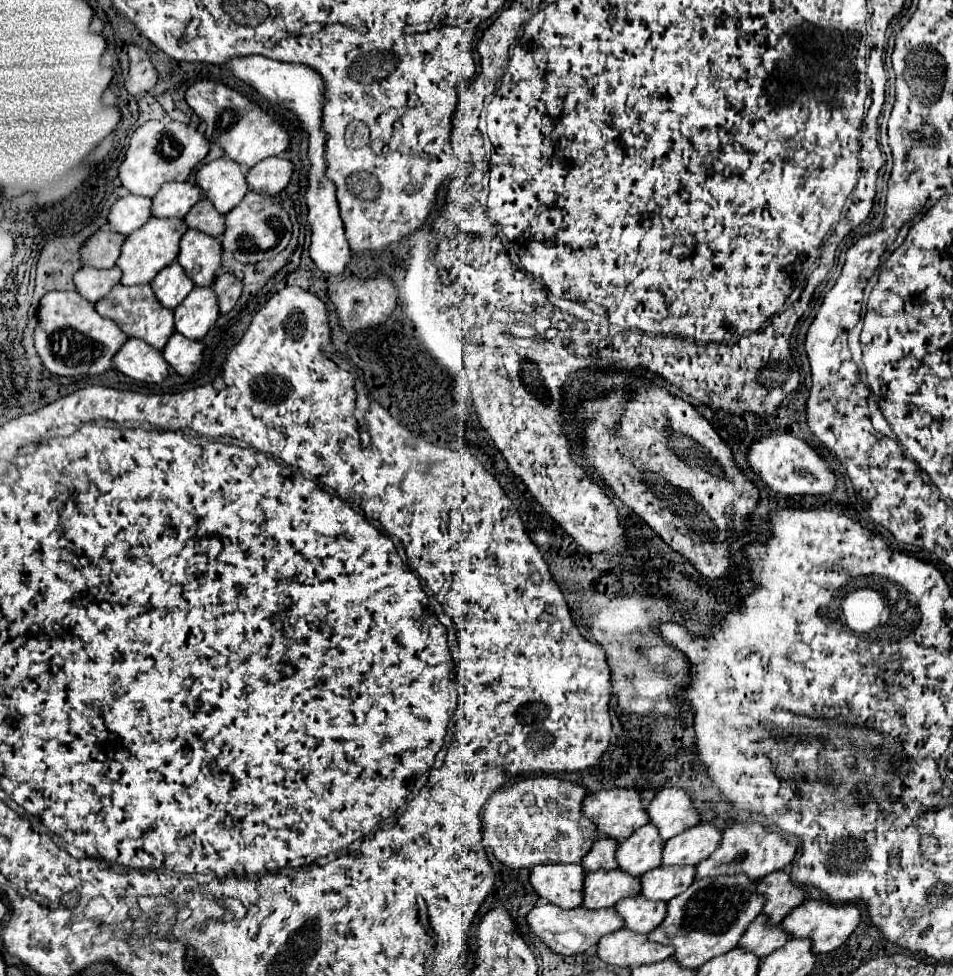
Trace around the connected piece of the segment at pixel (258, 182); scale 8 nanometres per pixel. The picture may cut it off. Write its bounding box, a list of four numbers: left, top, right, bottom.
[245,157,293,197]

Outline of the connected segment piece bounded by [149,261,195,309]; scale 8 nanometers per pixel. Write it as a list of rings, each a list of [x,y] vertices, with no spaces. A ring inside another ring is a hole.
[[[173,261],[163,271],[159,271],[149,285],[157,295],[159,303],[167,309],[175,309],[195,287],[191,279],[187,279],[187,275],[183,273],[183,267],[179,267],[177,261]]]

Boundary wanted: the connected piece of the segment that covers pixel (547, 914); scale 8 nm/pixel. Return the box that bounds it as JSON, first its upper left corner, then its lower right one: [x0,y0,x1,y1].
[527,903,623,955]

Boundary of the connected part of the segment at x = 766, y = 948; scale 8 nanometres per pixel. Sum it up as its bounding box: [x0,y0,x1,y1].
[739,915,789,959]

